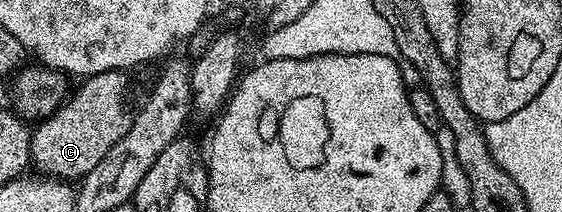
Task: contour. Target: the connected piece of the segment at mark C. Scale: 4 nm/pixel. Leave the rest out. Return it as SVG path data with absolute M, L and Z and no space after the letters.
M105 71L95 75L87 75L81 80L78 88L69 92L68 98L61 107L56 108L47 119L41 120L30 133L30 161L33 170L51 179L63 181L80 181L97 163L103 159L108 149L128 133L132 118L132 107L126 104L126 90L130 87L131 76L125 71Z

